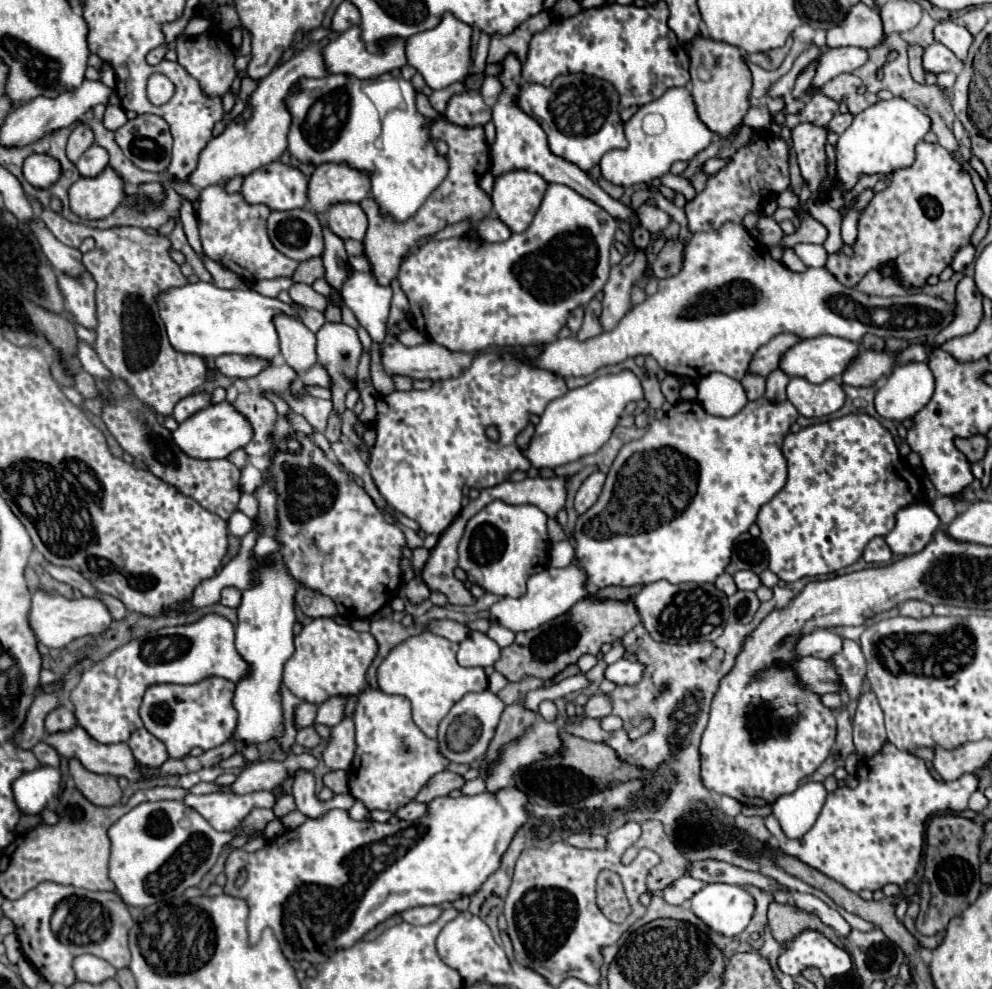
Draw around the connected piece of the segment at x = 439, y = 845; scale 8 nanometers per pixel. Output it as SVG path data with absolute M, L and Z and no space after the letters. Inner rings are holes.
M517 788L501 790L497 796L489 792L461 798L443 796L429 804L427 816L417 824L379 824L373 820L357 822L345 810L329 810L319 818L309 818L295 830L285 830L253 854L233 850L225 866L225 892L247 902L249 940L253 944L259 940L263 928L273 928L287 960L307 960L311 964L319 964L329 958L329 954L351 948L377 924L405 912L407 908L453 902L465 894L471 896L477 892L485 878L499 868L499 860L517 828L529 820L525 804L527 796ZM241 868L247 872L247 880L237 888L235 880Z

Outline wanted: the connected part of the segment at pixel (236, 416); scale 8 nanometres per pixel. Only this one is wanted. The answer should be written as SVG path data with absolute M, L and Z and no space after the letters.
M227 402L207 406L205 410L189 416L179 424L177 430L171 432L173 442L191 458L211 460L211 458L227 458L233 450L243 448L251 440L251 424Z

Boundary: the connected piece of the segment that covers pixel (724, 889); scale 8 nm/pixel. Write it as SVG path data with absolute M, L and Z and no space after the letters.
M707 884L691 898L691 910L715 932L737 936L755 914L755 898L741 886Z

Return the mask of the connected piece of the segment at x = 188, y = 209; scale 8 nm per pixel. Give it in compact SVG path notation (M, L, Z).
M183 200L183 206L181 206L181 224L185 228L185 234L187 234L191 248L199 256L203 256L203 248L201 248L201 240L199 240L199 232L197 232L197 218L193 214L193 204L187 200Z

